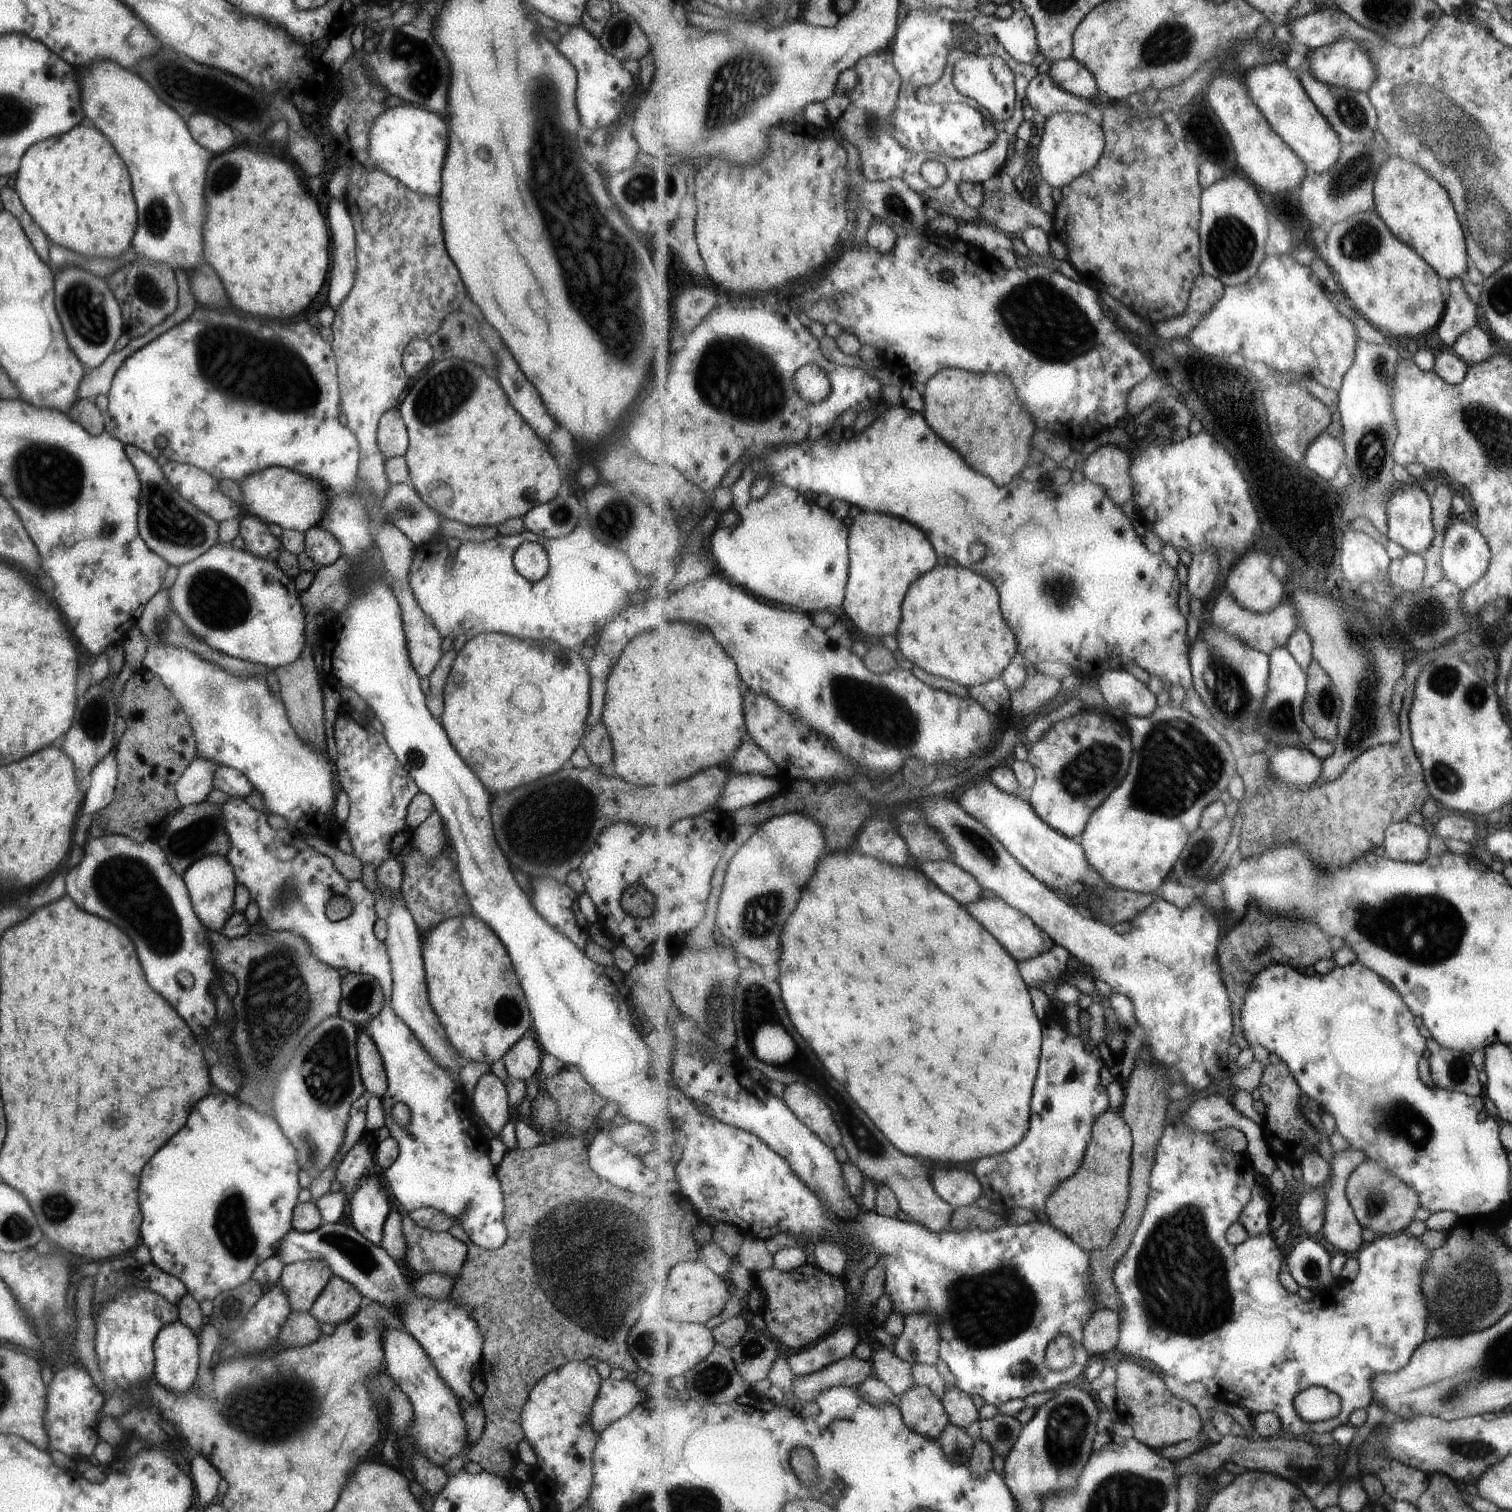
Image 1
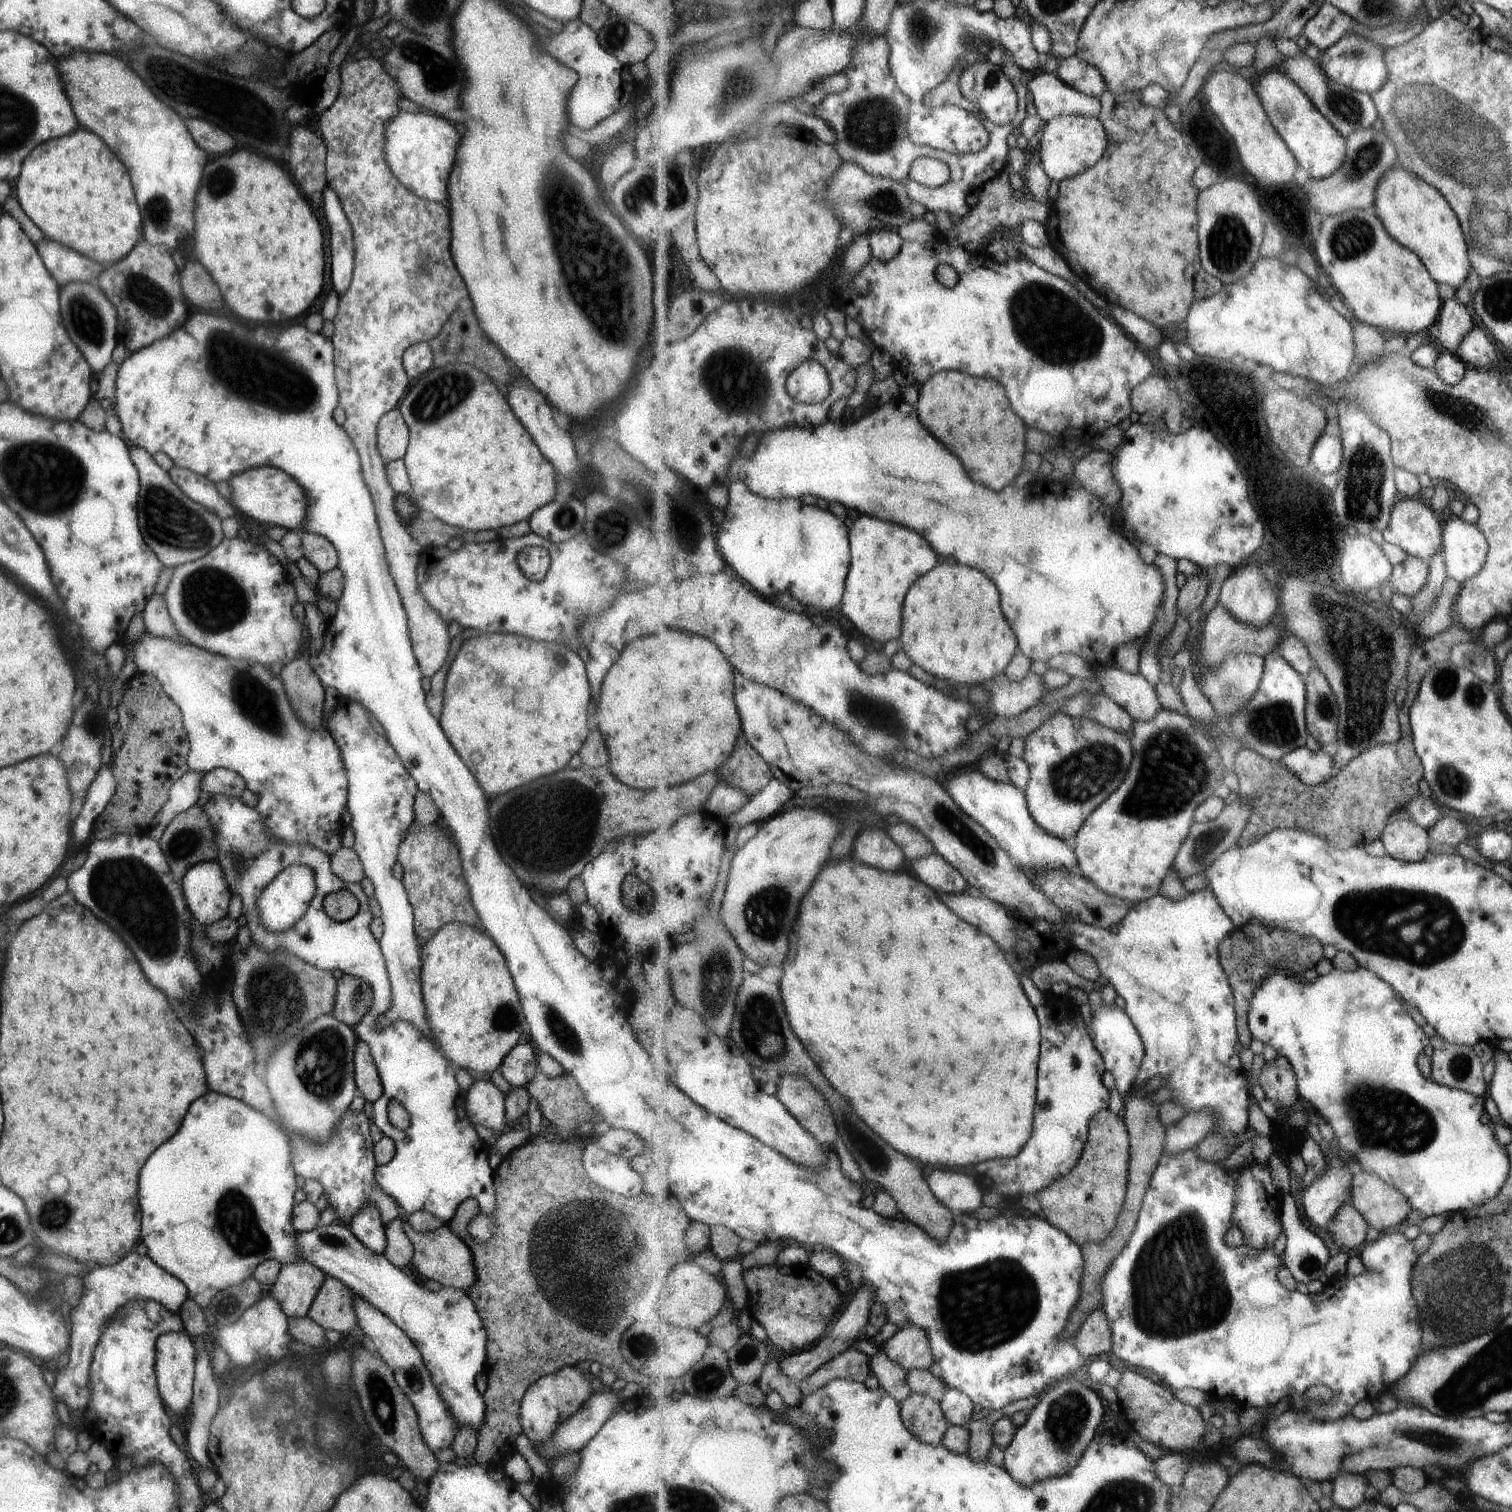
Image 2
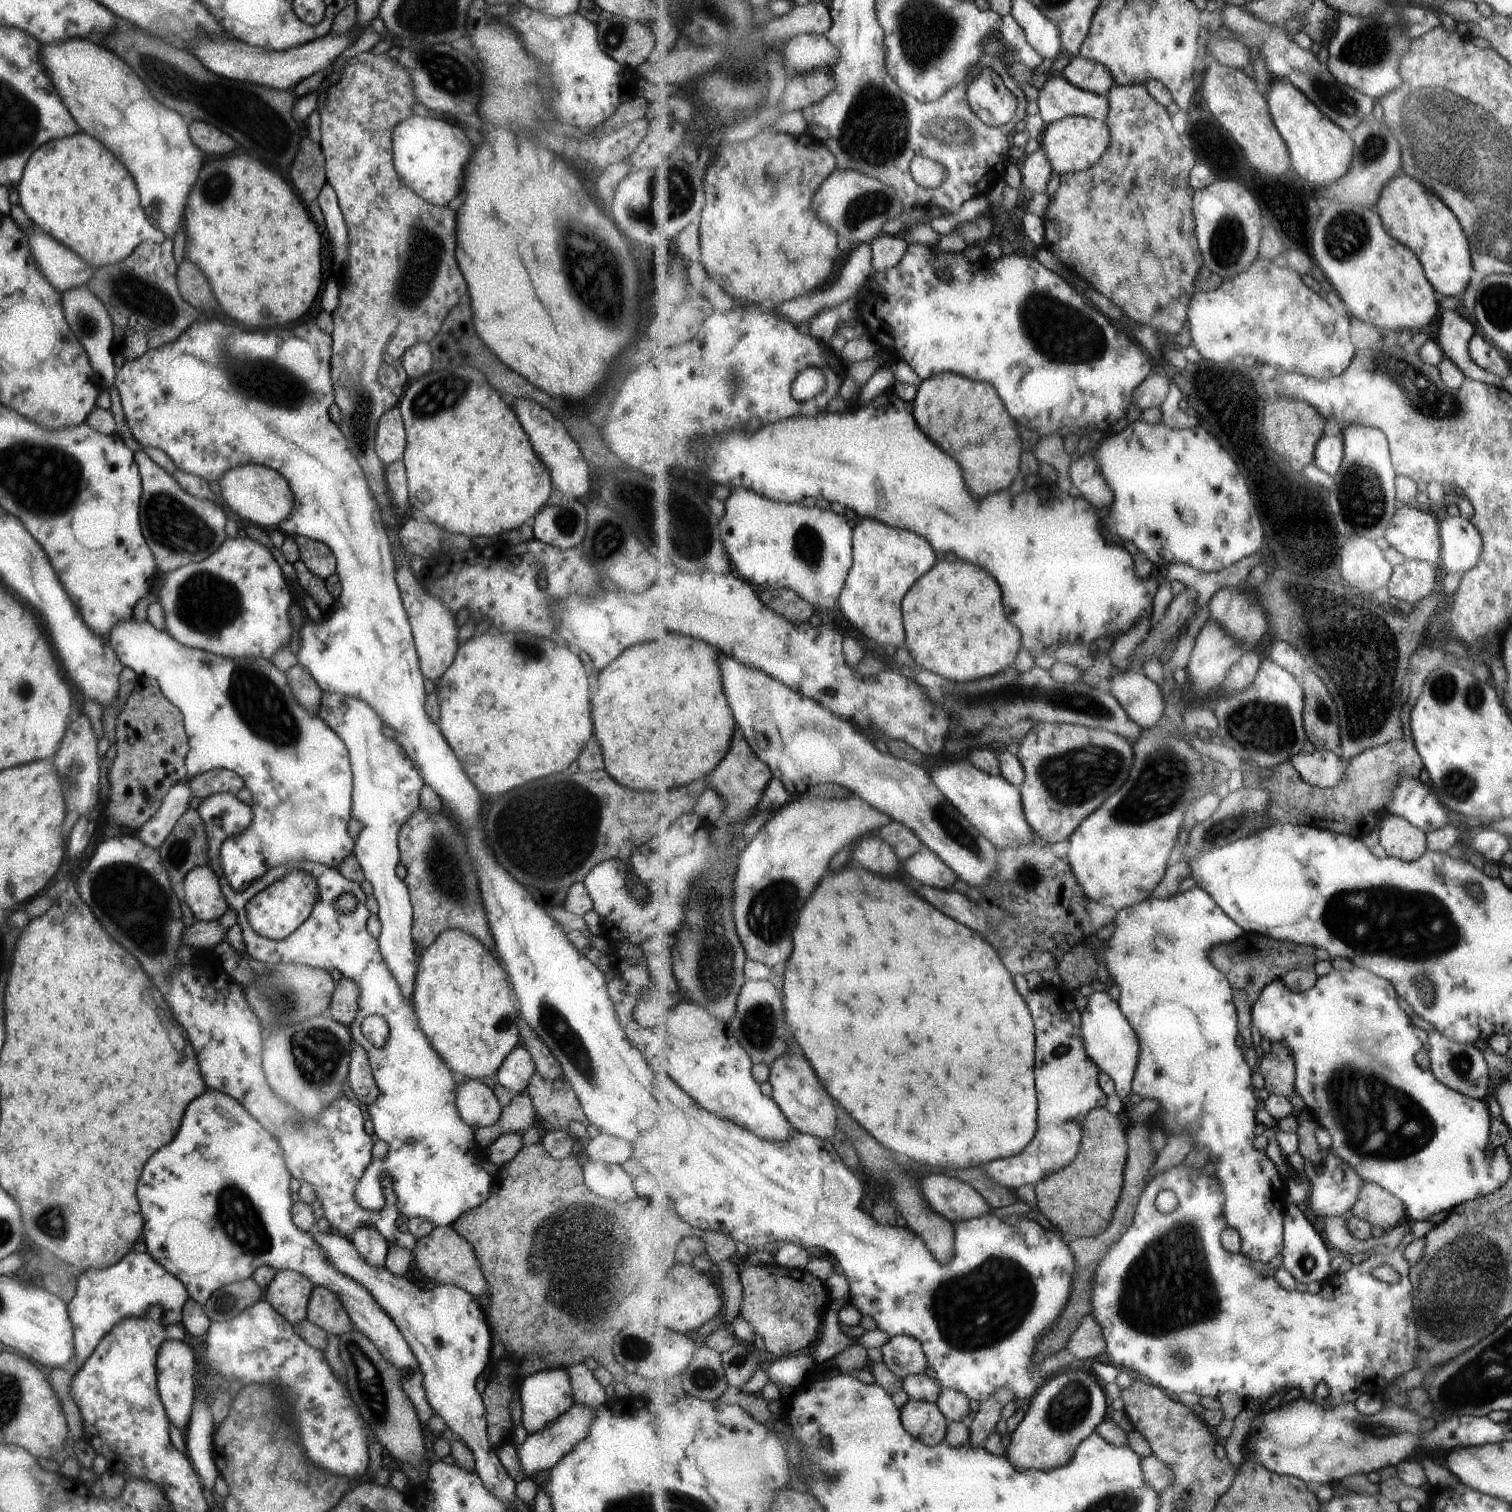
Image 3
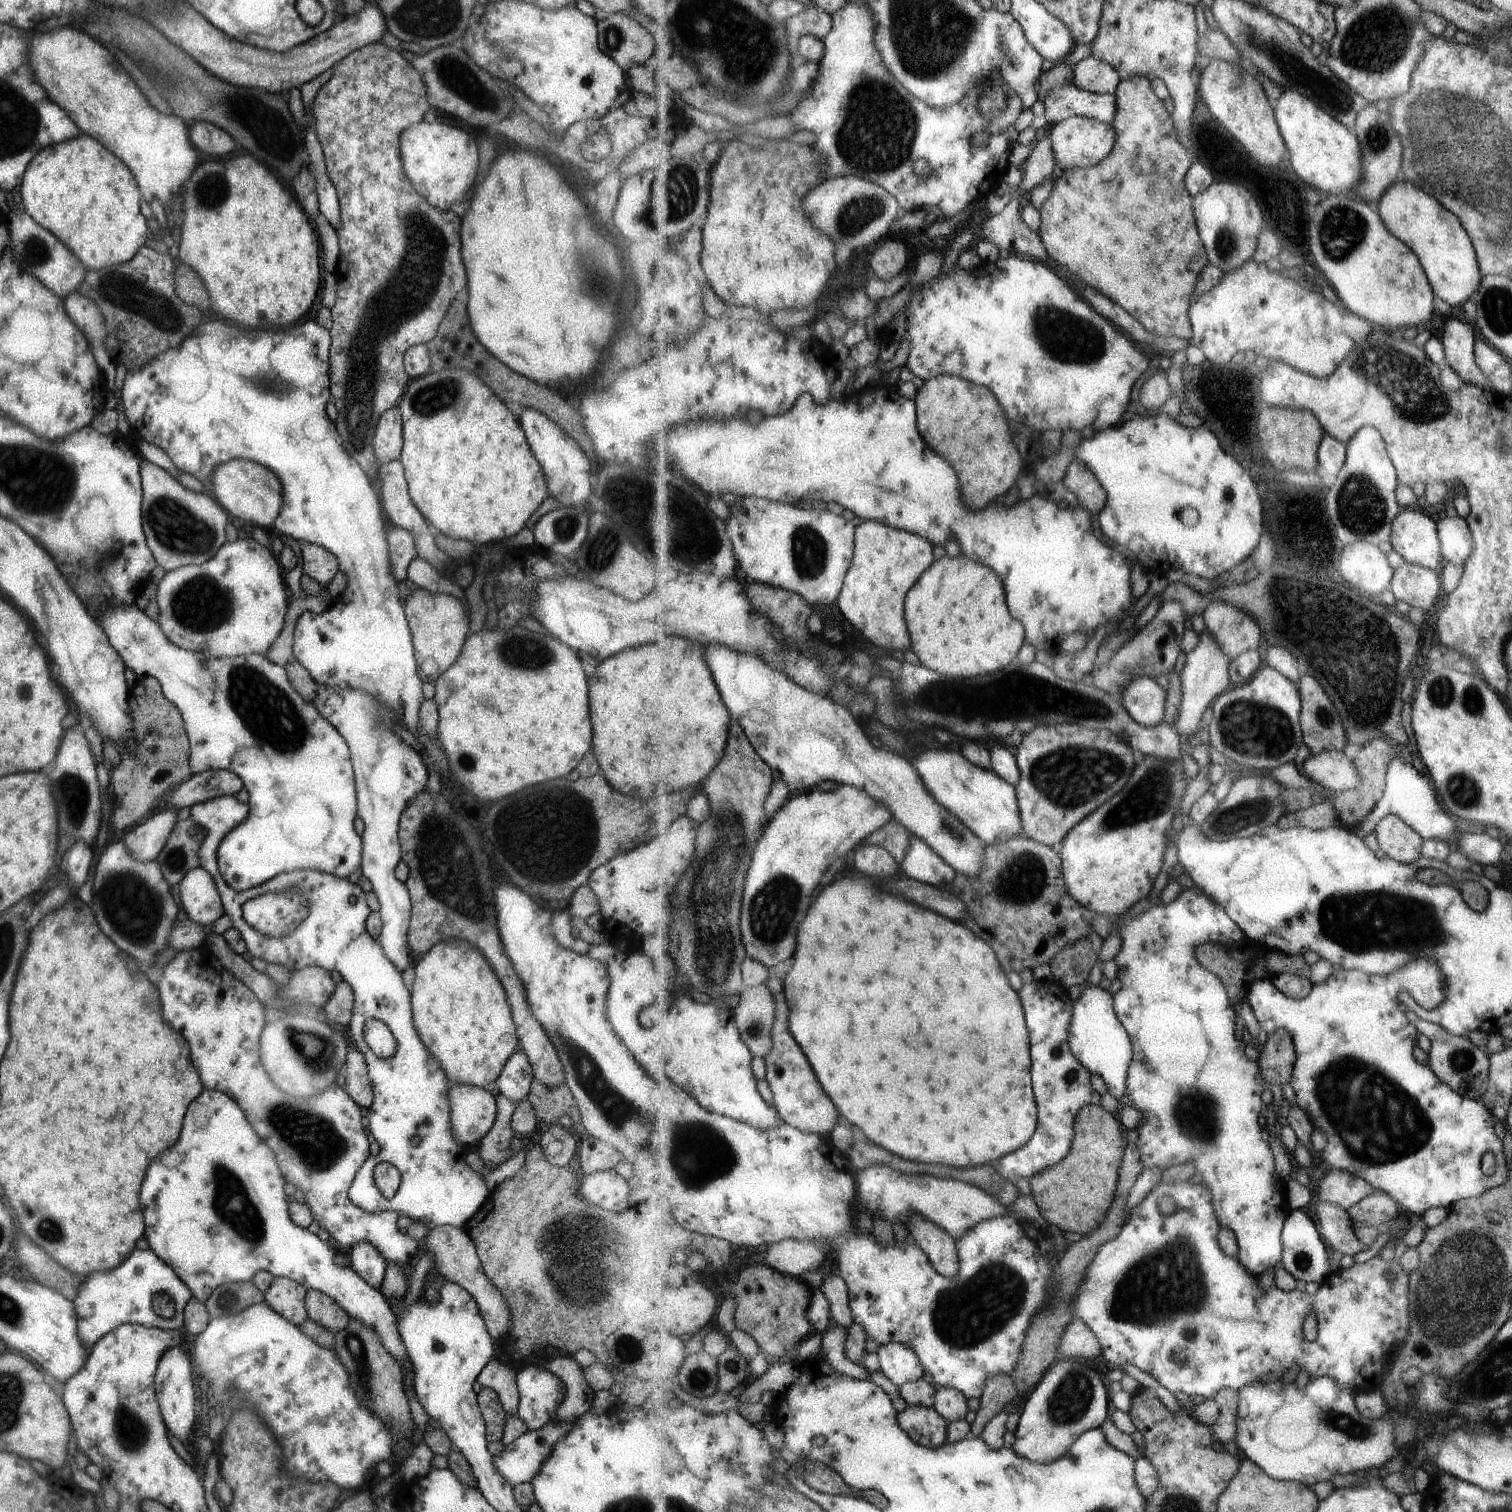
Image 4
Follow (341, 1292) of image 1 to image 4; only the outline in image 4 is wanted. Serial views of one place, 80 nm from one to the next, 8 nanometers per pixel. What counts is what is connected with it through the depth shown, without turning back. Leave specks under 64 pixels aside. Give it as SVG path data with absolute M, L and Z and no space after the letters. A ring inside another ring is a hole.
M307 1289L304 1305L309 1319L332 1333L339 1332L349 1322L348 1314L330 1296Z

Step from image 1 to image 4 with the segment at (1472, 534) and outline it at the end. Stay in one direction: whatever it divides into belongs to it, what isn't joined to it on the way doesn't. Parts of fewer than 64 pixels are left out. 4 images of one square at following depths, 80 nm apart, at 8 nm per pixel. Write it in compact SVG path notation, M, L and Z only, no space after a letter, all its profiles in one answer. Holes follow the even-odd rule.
M1445 517L1438 522L1438 531L1446 563L1462 566L1471 552L1471 532L1463 517Z

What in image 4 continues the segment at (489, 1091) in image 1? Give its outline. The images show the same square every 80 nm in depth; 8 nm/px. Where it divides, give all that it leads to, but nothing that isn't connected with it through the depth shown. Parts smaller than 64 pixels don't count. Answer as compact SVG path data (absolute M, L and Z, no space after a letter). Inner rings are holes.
M453 1083L448 1088L448 1103L452 1139L462 1148L479 1142L494 1123L494 1095L483 1087Z

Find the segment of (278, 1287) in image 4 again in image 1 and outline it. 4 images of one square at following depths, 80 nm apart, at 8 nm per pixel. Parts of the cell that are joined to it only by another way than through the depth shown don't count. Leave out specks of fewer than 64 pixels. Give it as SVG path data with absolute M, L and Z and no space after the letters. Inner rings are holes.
M321 1260L291 1262L283 1266L277 1284L291 1312L307 1312L331 1276Z

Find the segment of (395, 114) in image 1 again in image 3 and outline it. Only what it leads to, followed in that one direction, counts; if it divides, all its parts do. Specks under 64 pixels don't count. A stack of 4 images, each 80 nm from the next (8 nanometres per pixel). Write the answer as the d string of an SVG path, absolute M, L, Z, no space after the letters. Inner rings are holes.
M419 115L405 117L392 130L393 168L401 182L421 200L435 206L445 206L459 192L459 176L473 148L463 130L443 120Z

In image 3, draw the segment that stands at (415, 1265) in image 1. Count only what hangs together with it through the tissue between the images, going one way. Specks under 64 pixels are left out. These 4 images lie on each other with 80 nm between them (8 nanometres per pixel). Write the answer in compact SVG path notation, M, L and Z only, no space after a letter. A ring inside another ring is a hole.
M451 1226L433 1227L427 1236L414 1241L412 1258L419 1272L437 1285L453 1285L468 1292L480 1306L488 1295L488 1288L480 1271L480 1264L470 1244L457 1234Z

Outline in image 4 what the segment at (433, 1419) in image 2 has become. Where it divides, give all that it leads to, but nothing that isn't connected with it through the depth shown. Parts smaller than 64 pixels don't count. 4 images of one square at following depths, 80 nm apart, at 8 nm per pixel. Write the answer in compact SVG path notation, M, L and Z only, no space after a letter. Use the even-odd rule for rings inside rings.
M207 1089L201 1090L201 1094L191 1100L191 1104L187 1106L187 1112L185 1112L185 1118L183 1118L183 1126L181 1126L181 1132L179 1132L179 1140L173 1148L165 1148L159 1156L155 1156L155 1160L149 1164L145 1176L143 1176L143 1182L141 1182L141 1188L139 1188L139 1202L141 1202L141 1210L147 1206L147 1210L143 1210L143 1218L145 1218L145 1226L149 1230L145 1230L145 1240L149 1244L149 1248L155 1252L155 1254L165 1263L173 1272L179 1277L179 1280L183 1284L190 1288L191 1294L199 1302L204 1303L205 1299L211 1294L211 1291L219 1285L230 1283L231 1281L249 1281L250 1278L258 1270L267 1270L273 1277L287 1277L293 1279L296 1283L302 1284L306 1290L315 1289L327 1296L330 1296L335 1302L348 1314L349 1318L355 1319L361 1322L366 1327L373 1329L377 1336L380 1338L383 1348L387 1351L388 1356L391 1355L394 1361L400 1366L402 1370L402 1380L412 1388L412 1366L408 1359L404 1344L401 1342L399 1333L396 1329L396 1320L394 1312L390 1306L386 1303L386 1300L382 1297L382 1294L371 1288L361 1277L353 1272L349 1267L343 1265L337 1267L333 1261L335 1252L332 1248L325 1244L316 1234L313 1234L306 1229L299 1228L291 1222L288 1215L288 1203L285 1198L285 1192L283 1186L285 1186L285 1179L279 1170L277 1164L275 1164L275 1155L270 1148L267 1148L265 1144L261 1144L261 1138L255 1136L255 1130L249 1128L250 1124L247 1124L244 1112L239 1108L239 1105L226 1094L222 1092Z

